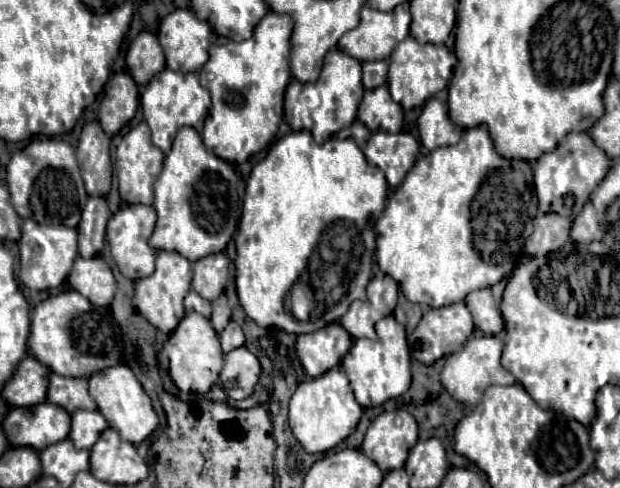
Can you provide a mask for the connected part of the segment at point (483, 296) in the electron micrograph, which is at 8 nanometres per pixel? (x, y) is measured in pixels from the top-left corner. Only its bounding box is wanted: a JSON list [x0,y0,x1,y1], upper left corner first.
[466,289,504,333]

